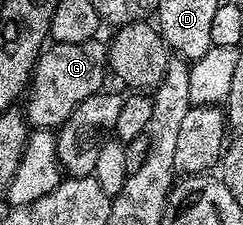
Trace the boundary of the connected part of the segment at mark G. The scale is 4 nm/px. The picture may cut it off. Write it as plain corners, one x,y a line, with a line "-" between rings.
92,40
83,43
63,44
53,42
46,45
37,63
33,66
33,76
27,87
23,113
25,121
33,128
60,128
87,100
87,96
102,89
101,81
107,78
107,46
104,41

